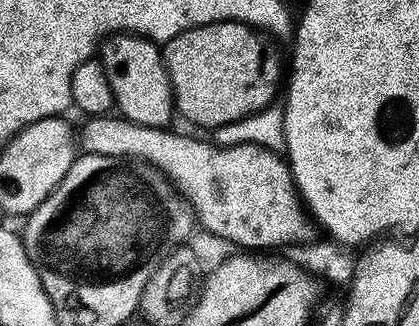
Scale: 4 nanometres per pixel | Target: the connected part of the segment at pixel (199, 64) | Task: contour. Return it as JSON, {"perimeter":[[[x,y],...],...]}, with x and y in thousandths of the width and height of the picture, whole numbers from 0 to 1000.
{"perimeter":[[[523,64],[504,77],[475,77],[465,89],[446,89],[389,135],[394,209],[403,227],[403,258],[413,276],[413,325],[425,356],[434,353],[451,377],[470,390],[516,396],[544,377],[568,377],[606,353],[611,340],[630,340],[654,313],[661,264],[675,255],[675,206],[661,156],[642,144],[632,156],[632,132],[606,86],[585,71],[561,64]]]}

